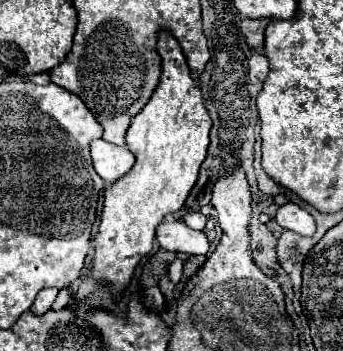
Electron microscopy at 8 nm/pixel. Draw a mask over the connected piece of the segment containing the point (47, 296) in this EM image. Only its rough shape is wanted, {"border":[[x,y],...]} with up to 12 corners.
{"border":[[42,289],[32,303],[34,315],[46,313],[58,289]]}

